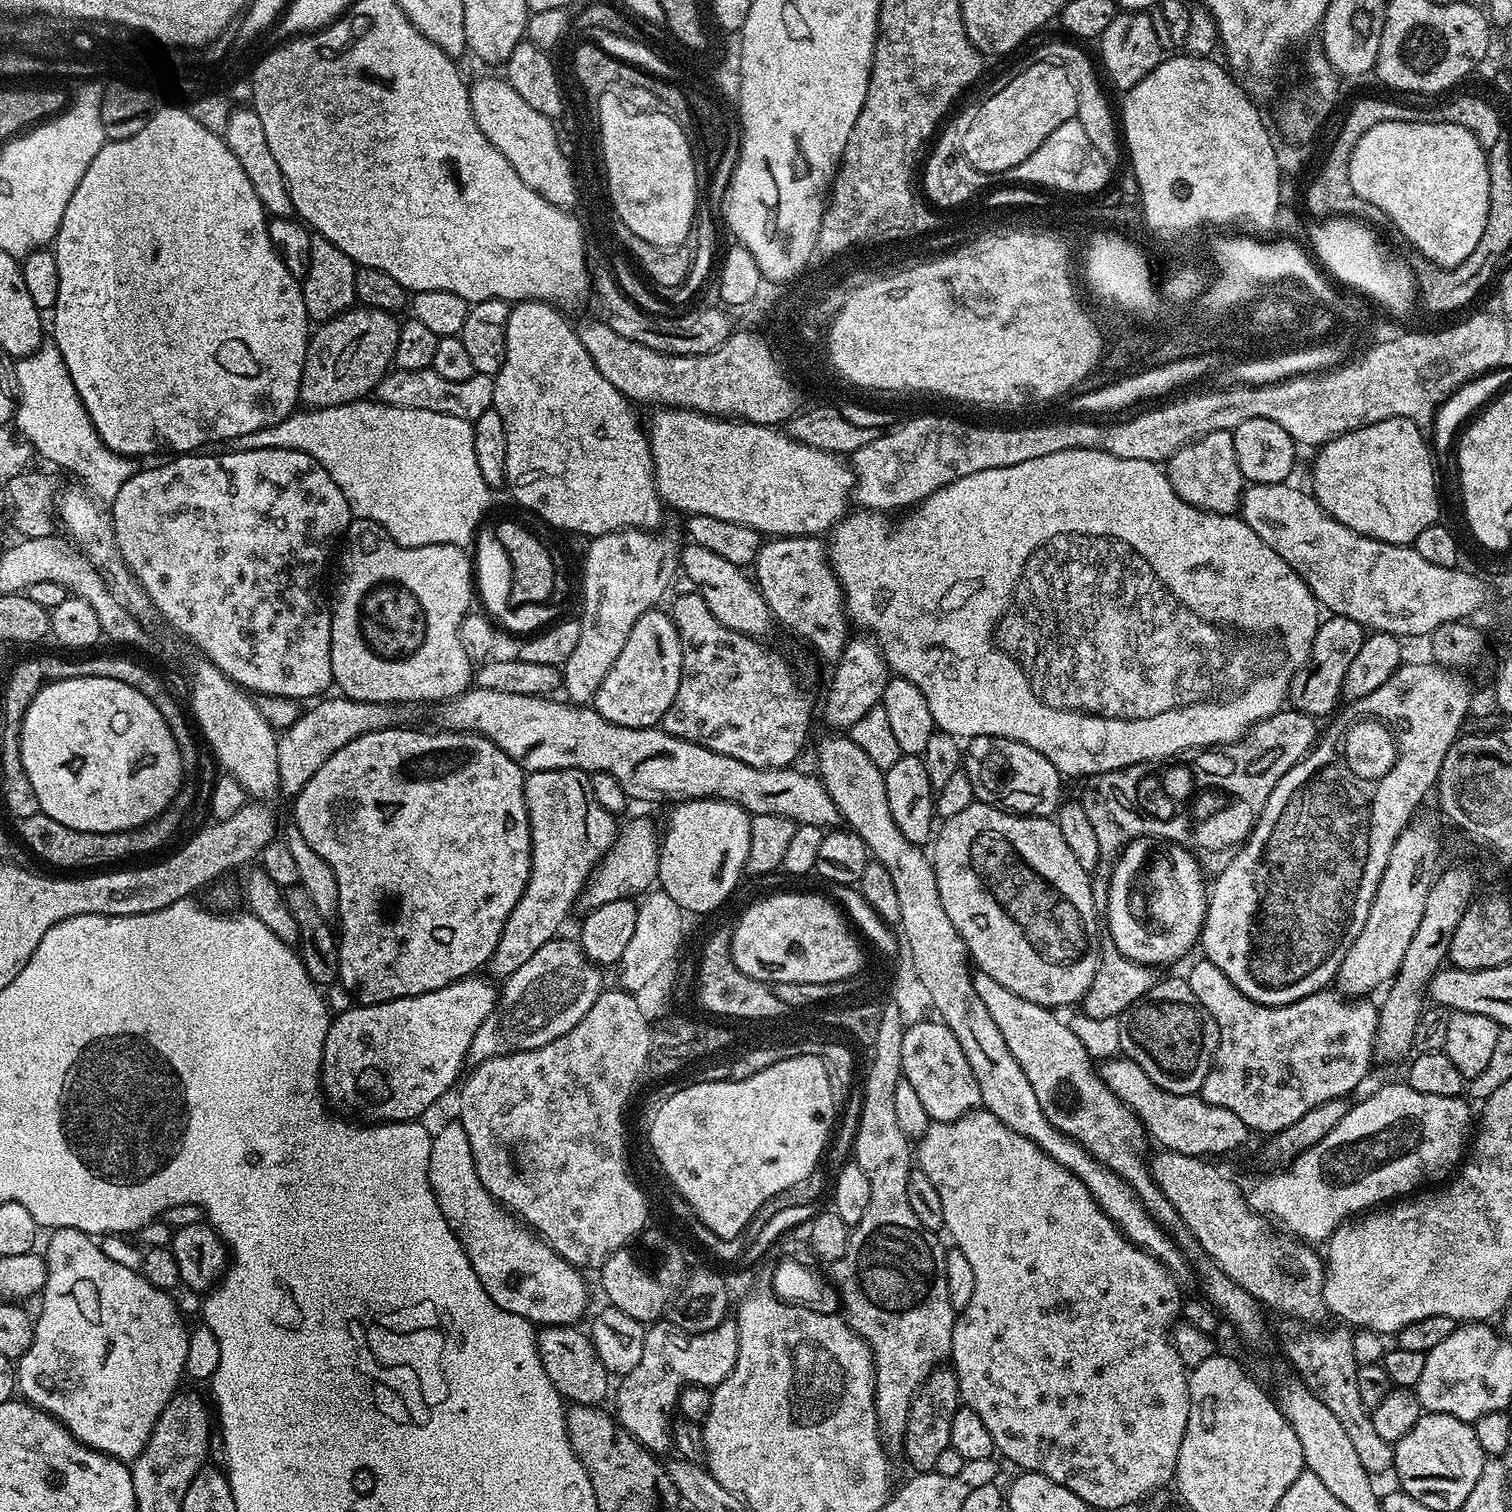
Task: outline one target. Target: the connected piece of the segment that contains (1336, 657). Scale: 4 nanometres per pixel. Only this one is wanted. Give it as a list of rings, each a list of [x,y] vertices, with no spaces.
[[[1329,615],[1314,634],[1310,667],[1307,671],[1297,671],[1291,680],[1291,707],[1313,718],[1326,715],[1335,706],[1336,700],[1341,699],[1340,687],[1346,678],[1346,670],[1350,662],[1354,662],[1354,654],[1358,654],[1365,635],[1361,624],[1352,621],[1350,617]]]

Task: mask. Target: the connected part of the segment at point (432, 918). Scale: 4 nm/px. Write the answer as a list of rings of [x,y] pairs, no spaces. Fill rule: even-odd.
[[[397,726],[374,730],[373,733],[353,735],[306,782],[306,786],[294,798],[296,818],[294,824],[310,848],[319,854],[330,869],[338,884],[336,912],[340,920],[338,928],[338,951],[340,953],[339,983],[344,983],[348,992],[357,996],[360,1004],[381,1004],[398,998],[410,998],[442,986],[450,986],[456,980],[479,973],[494,954],[501,934],[504,933],[506,918],[510,910],[522,898],[532,872],[532,827],[528,824],[528,807],[524,797],[526,773],[520,765],[486,737],[467,732],[415,732],[412,728]]]

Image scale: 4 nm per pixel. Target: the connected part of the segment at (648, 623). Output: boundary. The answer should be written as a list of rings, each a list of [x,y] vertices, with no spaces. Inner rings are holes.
[[[653,610],[638,620],[618,662],[610,666],[610,674],[598,686],[594,707],[597,714],[611,724],[631,728],[655,728],[674,702],[684,665],[684,648],[676,624],[667,611]]]

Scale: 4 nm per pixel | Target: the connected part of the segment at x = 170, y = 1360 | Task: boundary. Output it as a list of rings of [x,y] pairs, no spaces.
[[[57,1228],[51,1233],[48,1240],[48,1249],[43,1249],[44,1263],[48,1265],[48,1277],[44,1283],[44,1290],[39,1297],[40,1316],[35,1317],[34,1342],[30,1342],[30,1350],[18,1362],[16,1378],[18,1381],[18,1392],[27,1403],[40,1408],[44,1412],[56,1417],[61,1424],[65,1424],[87,1448],[93,1448],[99,1452],[105,1452],[113,1456],[115,1460],[131,1462],[140,1455],[140,1451],[146,1446],[150,1434],[154,1430],[154,1422],[162,1414],[162,1410],[170,1402],[170,1398],[176,1395],[181,1387],[180,1379],[184,1376],[184,1367],[188,1364],[188,1328],[176,1309],[176,1304],[171,1300],[169,1293],[163,1288],[154,1286],[144,1276],[144,1273],[135,1267],[127,1268],[116,1260],[111,1260],[97,1241],[89,1236],[87,1232],[79,1232],[73,1228]]]

